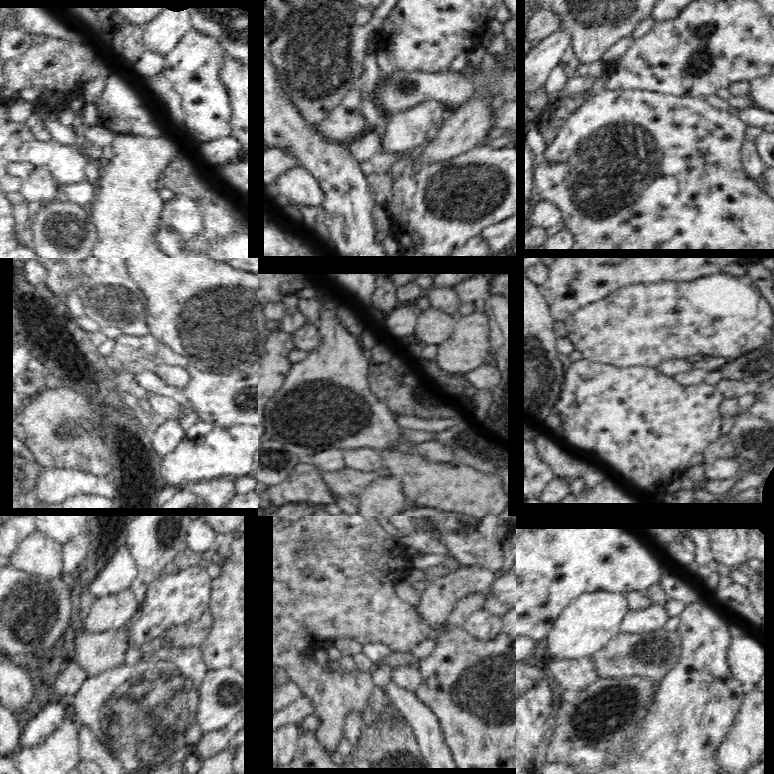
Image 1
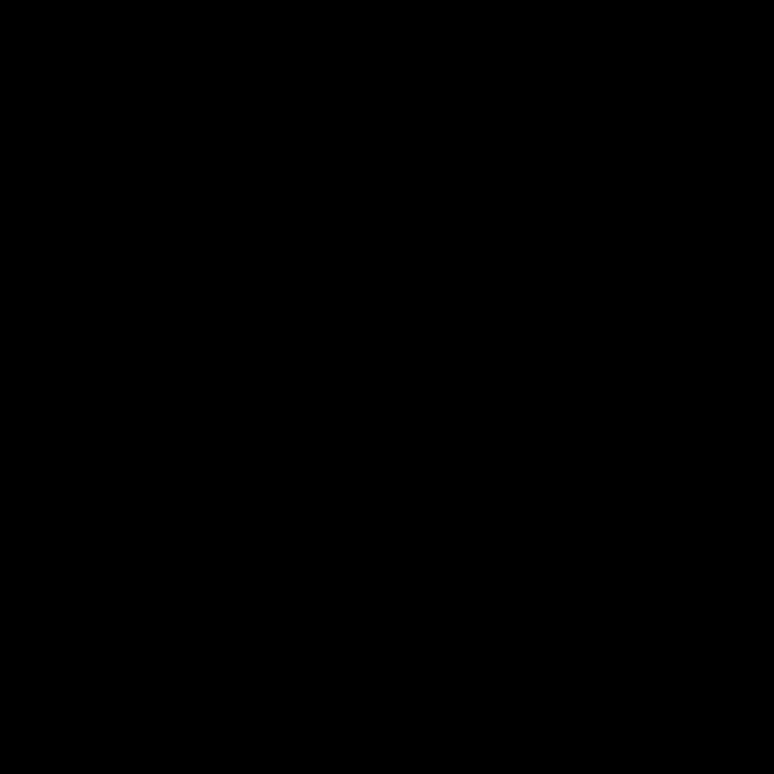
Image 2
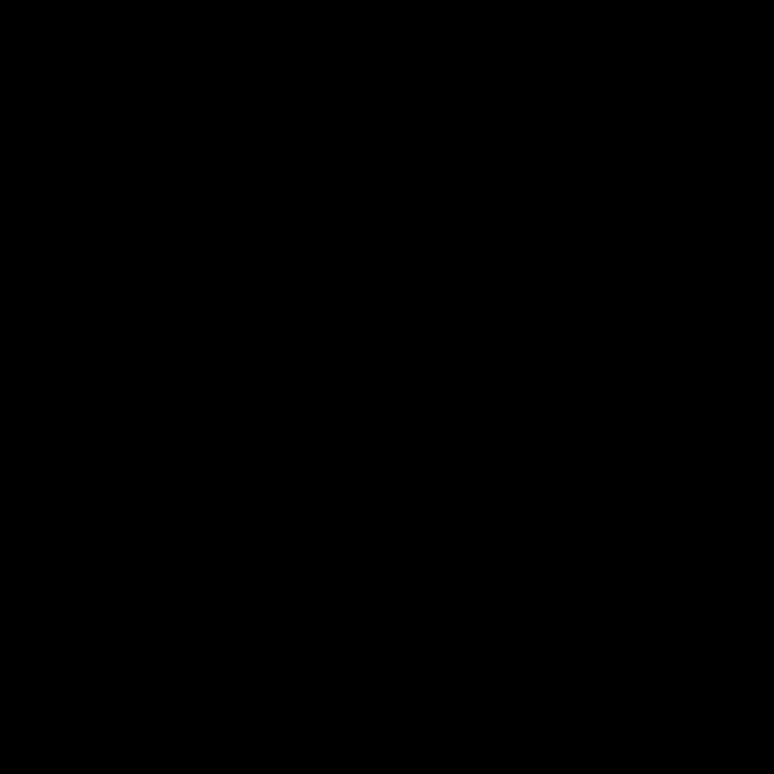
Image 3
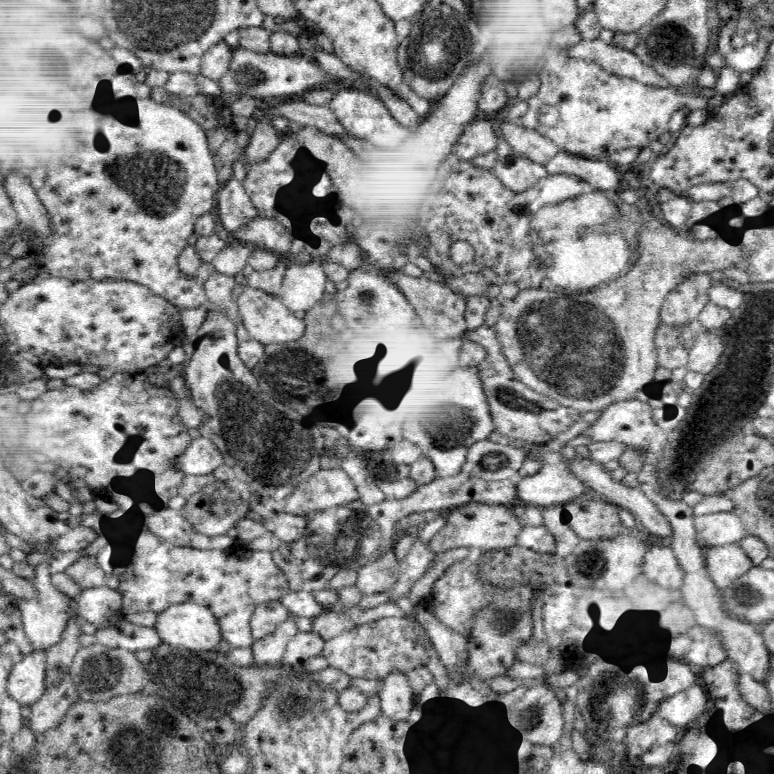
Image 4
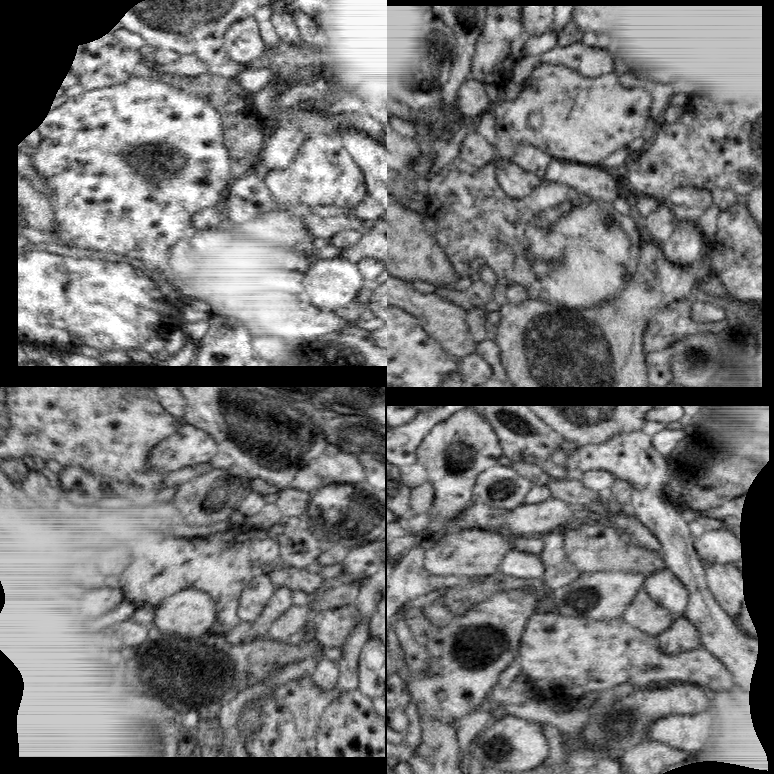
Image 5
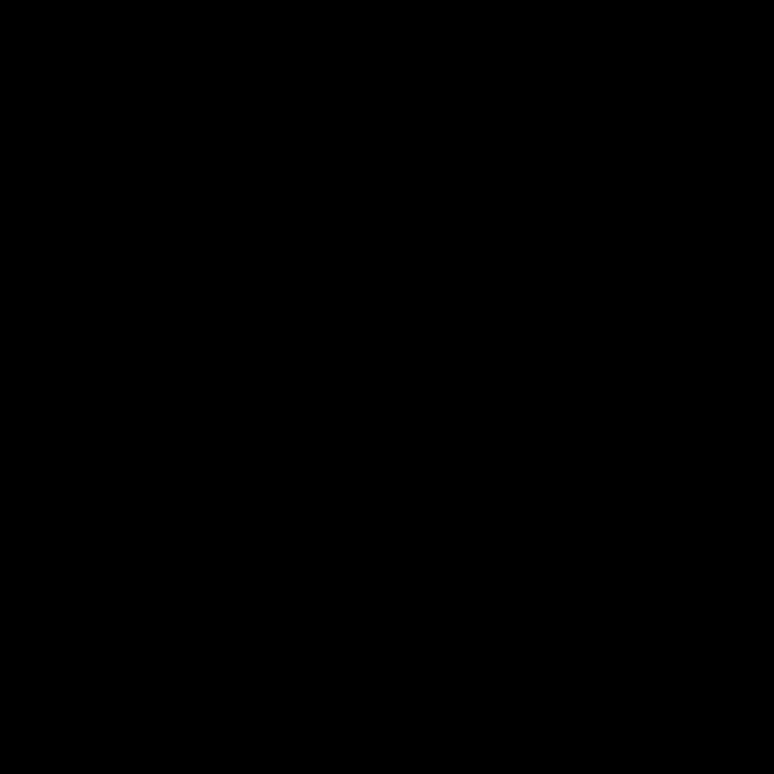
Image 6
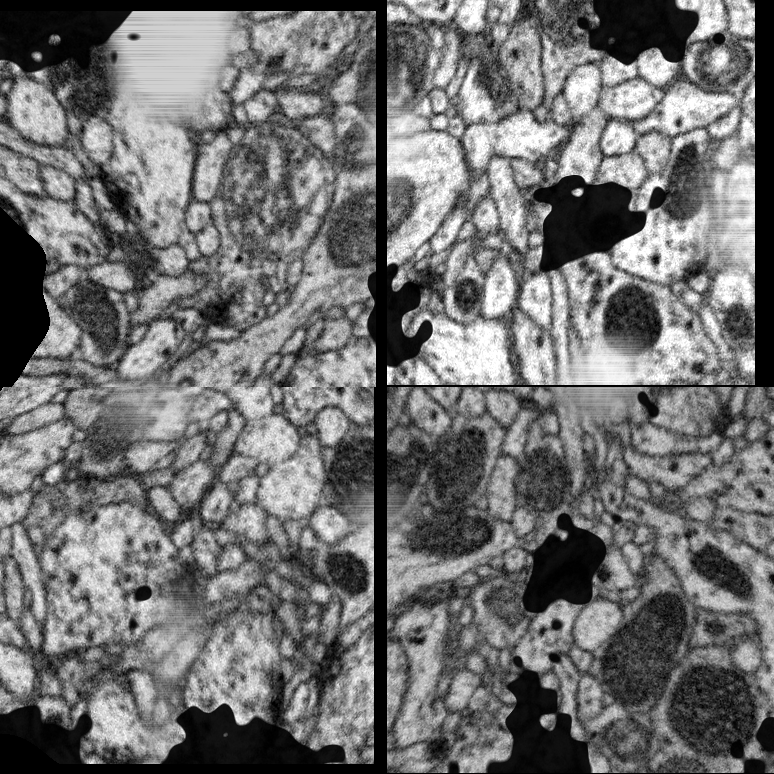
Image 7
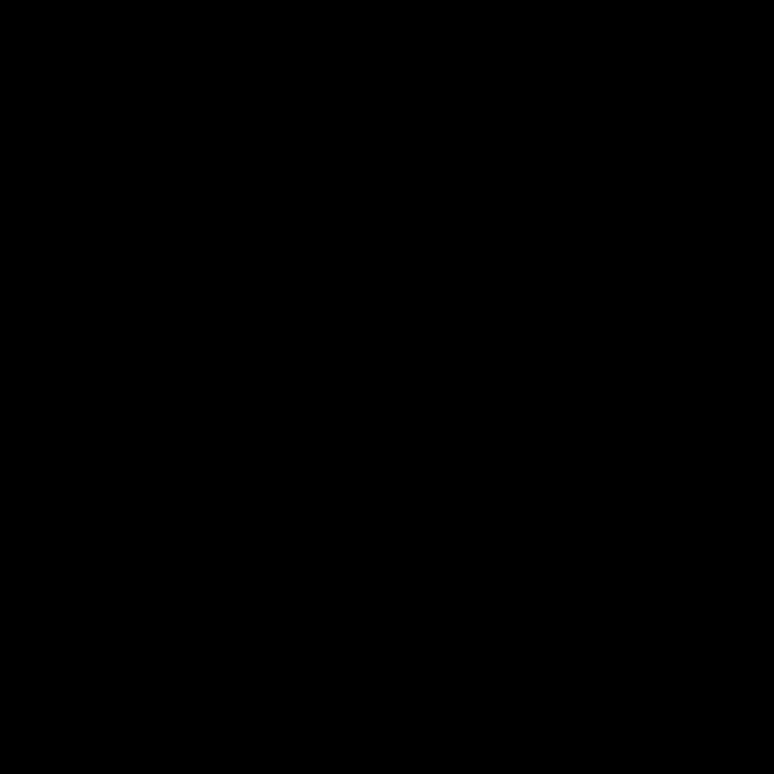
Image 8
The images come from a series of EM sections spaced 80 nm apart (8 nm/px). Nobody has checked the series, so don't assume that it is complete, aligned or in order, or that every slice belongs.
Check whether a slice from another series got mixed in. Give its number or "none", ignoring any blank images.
none

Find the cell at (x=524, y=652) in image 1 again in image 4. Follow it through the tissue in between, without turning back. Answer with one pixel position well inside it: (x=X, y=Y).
(x=270, y=651)

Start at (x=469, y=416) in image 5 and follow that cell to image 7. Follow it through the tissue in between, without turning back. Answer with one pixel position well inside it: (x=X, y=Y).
(x=482, y=357)

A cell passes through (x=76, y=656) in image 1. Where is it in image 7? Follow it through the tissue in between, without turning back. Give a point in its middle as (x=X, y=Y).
(x=654, y=148)

